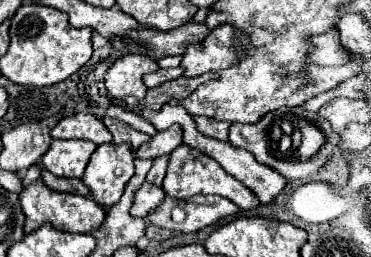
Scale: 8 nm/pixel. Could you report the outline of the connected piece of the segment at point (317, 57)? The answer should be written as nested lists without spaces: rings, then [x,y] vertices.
[[[330,30],[320,36],[310,38],[316,50],[308,56],[308,62],[312,64],[322,64],[322,66],[334,66],[334,64],[344,64],[348,62],[348,56],[342,50],[342,44],[338,40],[338,30]]]

